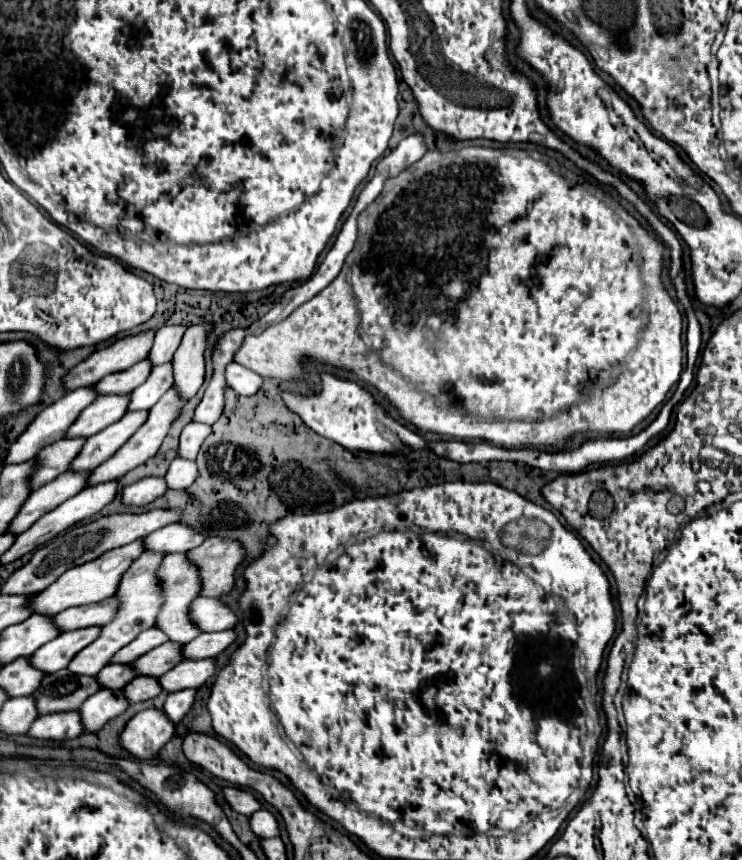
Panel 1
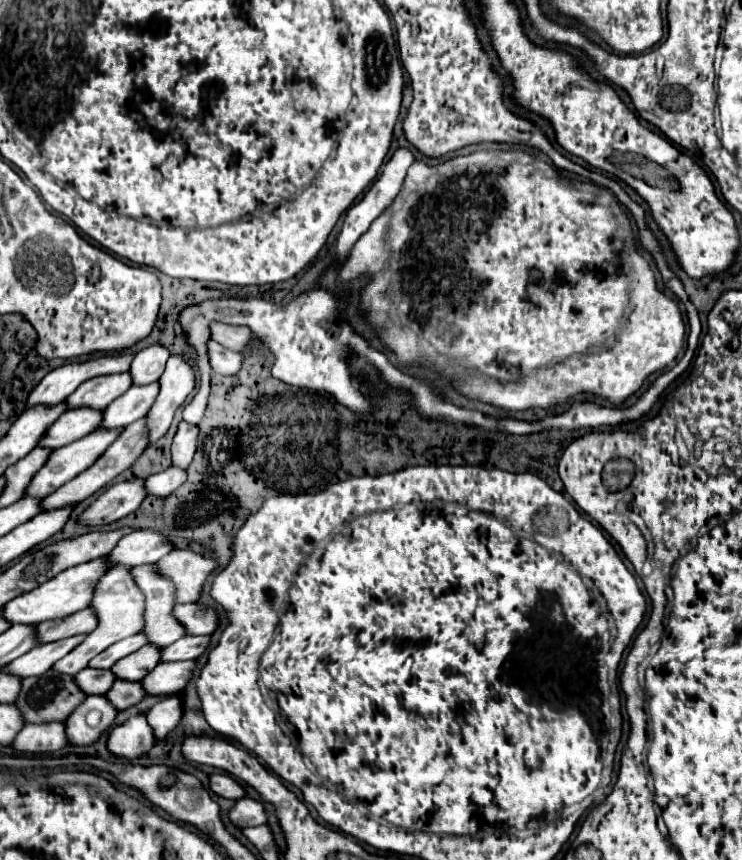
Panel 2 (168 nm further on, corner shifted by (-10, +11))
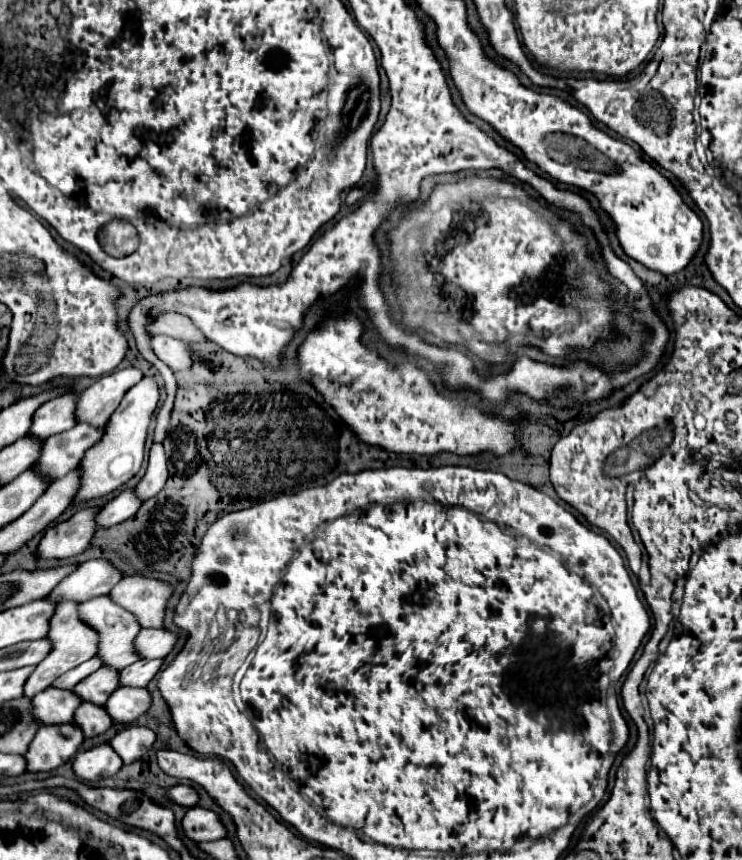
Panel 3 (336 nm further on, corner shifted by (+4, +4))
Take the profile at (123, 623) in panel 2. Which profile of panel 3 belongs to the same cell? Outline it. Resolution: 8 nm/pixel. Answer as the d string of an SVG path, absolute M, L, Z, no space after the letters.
M60 604L50 620L50 632L48 638L52 640L54 648L52 652L36 666L36 670L30 674L30 678L24 684L24 694L28 698L36 696L38 692L46 690L58 676L62 676L64 672L76 668L78 664L82 664L84 660L90 660L92 656L98 654L98 632L94 632L94 628L86 628L86 624L82 624L82 620L78 620L78 606L80 604Z

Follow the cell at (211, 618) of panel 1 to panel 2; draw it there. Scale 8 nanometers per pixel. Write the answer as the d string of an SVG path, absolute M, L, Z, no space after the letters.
M188 603L188 605L176 605L172 609L172 615L176 621L186 629L186 635L210 635L216 625L216 613L204 605L198 603Z

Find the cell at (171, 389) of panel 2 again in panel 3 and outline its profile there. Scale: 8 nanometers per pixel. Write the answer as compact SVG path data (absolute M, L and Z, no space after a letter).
M142 378L134 388L130 388L122 400L122 404L116 408L116 412L110 416L106 424L106 434L102 440L86 450L80 466L82 466L82 486L74 500L74 504L80 504L90 498L104 496L122 484L126 484L142 466L144 460L144 446L148 438L150 420L156 412L160 400L160 388L154 378Z

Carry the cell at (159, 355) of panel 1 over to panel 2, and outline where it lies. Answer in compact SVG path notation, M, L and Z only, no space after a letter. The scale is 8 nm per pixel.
M158 343L136 353L134 361L128 369L128 373L132 377L132 385L148 385L148 383L158 381L168 357L170 357L170 353Z

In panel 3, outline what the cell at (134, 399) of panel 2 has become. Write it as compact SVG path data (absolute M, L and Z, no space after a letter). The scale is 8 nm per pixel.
M76 424L74 428L50 436L50 440L44 442L42 456L34 464L40 472L48 474L50 478L62 478L68 470L80 464L82 452L90 448L90 444L96 444L104 432L102 428L94 428L90 424Z

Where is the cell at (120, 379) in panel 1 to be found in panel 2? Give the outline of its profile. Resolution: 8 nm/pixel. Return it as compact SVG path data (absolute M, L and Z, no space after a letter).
M126 373L88 379L66 399L66 409L90 407L90 409L102 411L104 407L108 407L108 403L120 397L130 385L132 385L132 379Z

